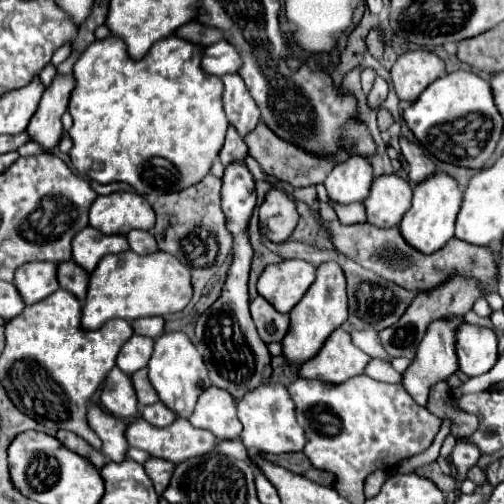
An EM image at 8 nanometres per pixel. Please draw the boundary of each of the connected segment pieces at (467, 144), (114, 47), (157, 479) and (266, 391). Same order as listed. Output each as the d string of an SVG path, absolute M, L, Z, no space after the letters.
M455 71L433 81L417 101L403 111L403 121L419 145L439 161L483 169L503 133L503 119L495 107L491 85L471 71Z
M171 35L157 41L141 61L133 61L121 39L95 39L73 65L75 87L69 99L73 127L67 131L73 141L69 151L73 167L87 179L97 183L123 181L153 199L201 181L219 155L227 131L227 117L221 101L223 81L201 69L201 53L203 47Z
M149 457L145 461L145 471L147 475L151 477L153 485L155 485L155 491L161 495L165 491L165 487L169 485L171 481L171 475L173 475L173 469L175 465L169 465L169 461L161 461L159 457Z
M261 385L255 391L249 391L241 401L237 401L237 417L243 425L241 441L249 451L261 451L271 455L297 453L303 451L307 437L301 425L295 419L295 405L283 385Z

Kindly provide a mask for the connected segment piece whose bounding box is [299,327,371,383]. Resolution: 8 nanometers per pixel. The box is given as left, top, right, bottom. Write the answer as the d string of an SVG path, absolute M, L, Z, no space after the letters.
M337 329L323 345L323 349L299 367L301 377L321 379L329 383L343 383L355 375L363 375L371 357L353 345L345 329Z

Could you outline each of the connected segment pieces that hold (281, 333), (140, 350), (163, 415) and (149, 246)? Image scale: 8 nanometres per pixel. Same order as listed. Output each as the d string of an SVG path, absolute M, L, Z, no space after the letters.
M263 297L251 301L251 317L263 343L281 341L289 329L289 315L281 315L279 311L275 311L275 307Z
M133 335L117 355L117 367L123 369L127 375L147 367L147 361L153 353L153 339L143 335Z
M157 401L157 403L153 403L153 405L143 407L141 415L143 415L143 419L147 419L147 421L149 421L151 425L155 425L155 427L171 425L171 423L177 419L177 415L173 415L173 413L171 413L171 409L169 409L169 407L165 407L165 403L161 403L161 401Z
M133 229L133 231L127 235L127 239L129 239L131 249L133 249L135 253L139 253L139 255L147 255L147 253L157 251L157 241L155 241L155 237L153 237L149 231Z

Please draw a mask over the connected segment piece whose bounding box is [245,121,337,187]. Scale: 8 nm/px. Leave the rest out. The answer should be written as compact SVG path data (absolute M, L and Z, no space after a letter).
M259 121L259 125L251 133L247 133L245 143L265 173L275 175L277 179L283 179L295 187L307 187L307 185L323 183L325 177L329 175L329 171L337 165L337 161L333 161L333 157L313 157L311 153L305 153L305 149L297 149L295 145L281 141L263 121Z

